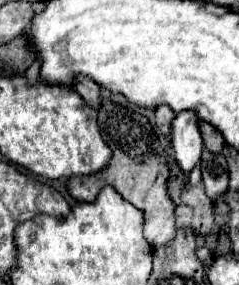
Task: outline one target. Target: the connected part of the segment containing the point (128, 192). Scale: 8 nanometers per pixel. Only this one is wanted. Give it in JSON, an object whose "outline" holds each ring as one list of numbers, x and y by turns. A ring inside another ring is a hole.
{"outline":[[103,98,99,110,97,110,97,124,101,130,103,140,109,144,113,156,109,164,89,176,75,176,67,180,69,194,79,202,91,202,97,198,99,190,109,184,113,186,127,202,131,202,135,208,143,212,143,236,145,240,155,248,171,242,175,236,175,204,167,196,167,178,169,178,169,166,165,160,165,150,161,148,149,120,121,104,111,102,109,98]]}

